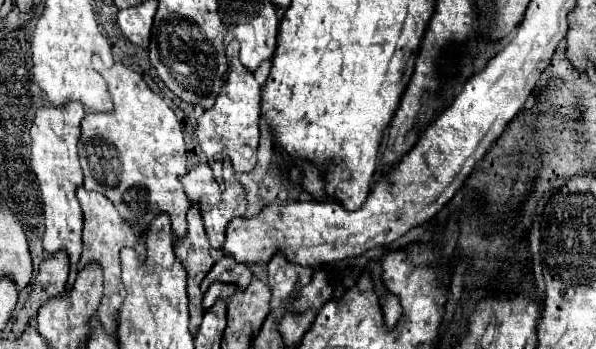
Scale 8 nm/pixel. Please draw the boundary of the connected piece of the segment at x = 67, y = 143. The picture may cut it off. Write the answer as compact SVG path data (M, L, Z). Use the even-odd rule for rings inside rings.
M67 102L63 108L51 108L45 104L37 110L37 116L31 126L31 168L37 176L41 198L43 198L43 216L45 216L45 234L43 248L45 254L67 252L69 256L69 282L67 292L73 288L77 278L77 262L81 258L81 228L83 212L77 202L75 190L83 186L83 168L77 156L77 142L81 138L81 120L85 108L79 102Z

